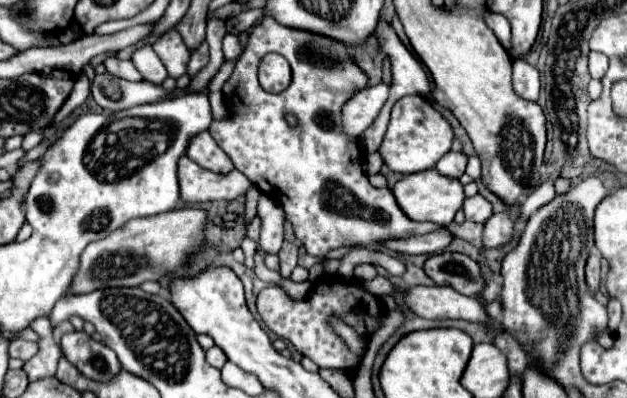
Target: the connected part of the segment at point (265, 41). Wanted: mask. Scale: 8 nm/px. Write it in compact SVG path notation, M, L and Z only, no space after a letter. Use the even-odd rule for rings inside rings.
M263 18L251 30L245 52L235 64L231 78L223 86L223 100L227 104L229 116L223 122L213 120L209 128L211 136L225 150L225 154L231 158L235 168L243 172L261 190L261 194L267 194L271 200L283 206L287 222L291 222L295 236L303 242L309 256L323 258L327 252L341 246L351 246L351 244L373 246L387 238L429 234L429 230L441 228L439 224L433 222L409 220L403 214L403 210L397 206L395 196L389 188L373 188L361 170L363 152L359 148L357 138L349 138L341 134L341 106L357 90L365 86L367 86L367 76L361 68L353 64L347 46L325 36L315 36L311 32L281 26L273 18ZM269 52L277 52L285 56L293 70L293 80L289 88L273 96L269 96L269 92L265 92L255 80L255 68L259 60ZM285 114L297 116L299 122L295 128L291 128L285 122Z

